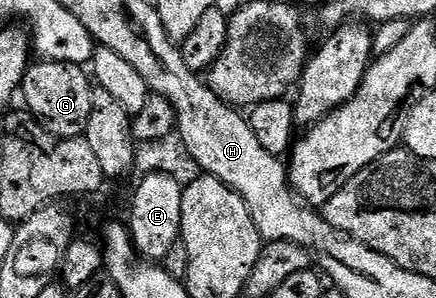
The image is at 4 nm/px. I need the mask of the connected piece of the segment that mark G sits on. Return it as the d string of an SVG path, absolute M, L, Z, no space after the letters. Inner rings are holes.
M38 60L26 70L20 98L26 101L25 109L41 122L51 136L65 140L85 135L88 116L92 116L94 91L91 75L83 67L71 62Z

